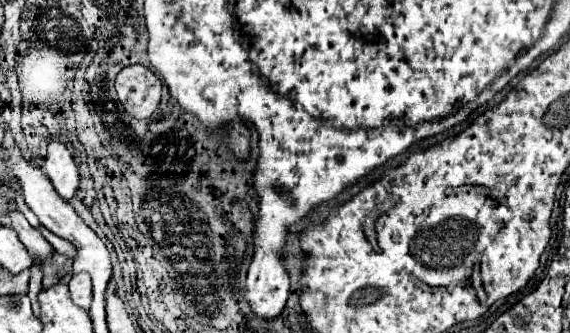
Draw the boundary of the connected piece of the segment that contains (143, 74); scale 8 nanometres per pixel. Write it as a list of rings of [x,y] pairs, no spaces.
[[[127,65],[115,79],[115,89],[125,111],[135,119],[147,119],[161,99],[161,79],[143,65]]]

